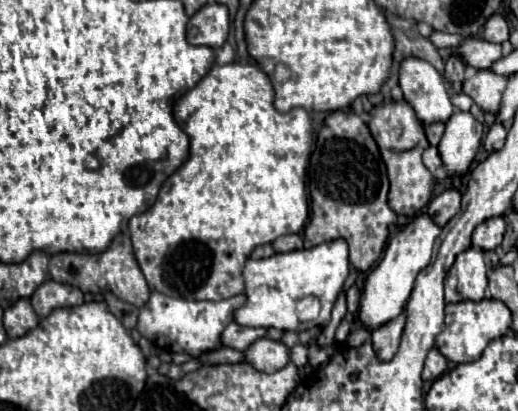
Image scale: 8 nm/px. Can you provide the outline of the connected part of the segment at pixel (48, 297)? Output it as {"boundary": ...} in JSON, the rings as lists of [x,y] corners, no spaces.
{"boundary":[[[45,280],[39,290],[31,296],[31,306],[39,318],[45,318],[55,308],[63,306],[79,306],[83,304],[83,292],[73,286],[65,286],[53,280]]]}

